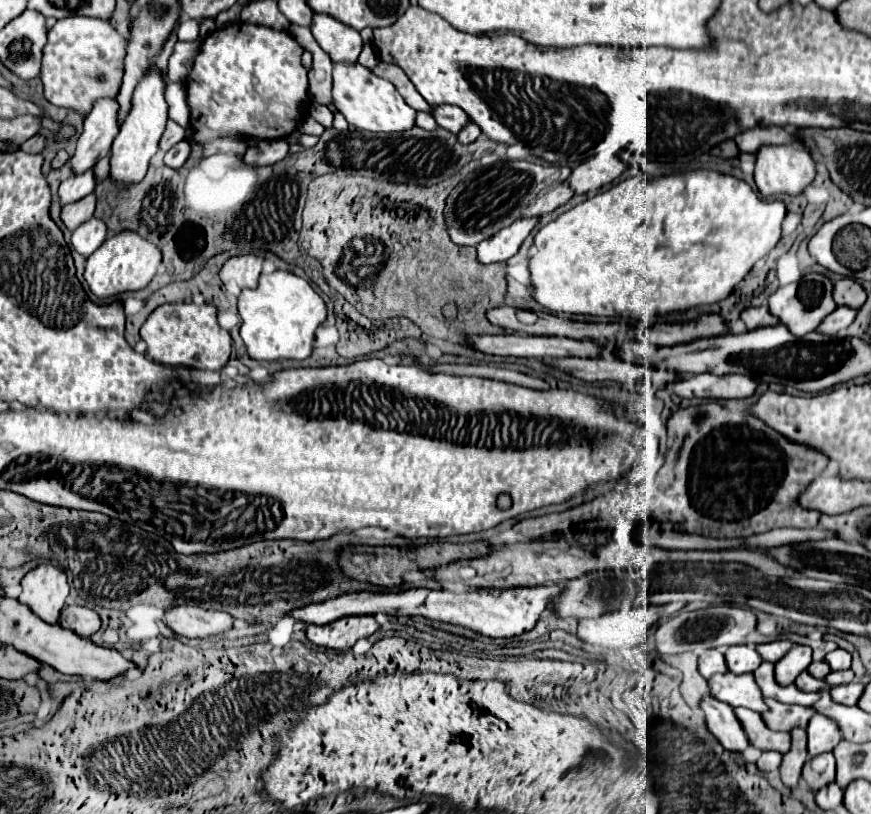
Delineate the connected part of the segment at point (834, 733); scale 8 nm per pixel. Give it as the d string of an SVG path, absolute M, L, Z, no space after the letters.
M815 713L813 721L809 721L807 735L809 735L809 757L833 751L843 739L839 725L831 717L821 713Z

